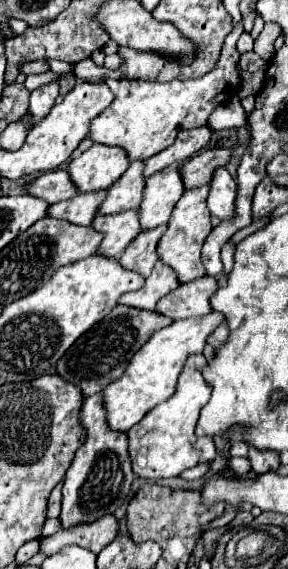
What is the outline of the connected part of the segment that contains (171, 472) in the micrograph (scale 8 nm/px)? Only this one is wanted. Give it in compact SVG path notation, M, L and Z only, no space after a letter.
M202 353L190 355L186 359L186 365L180 373L176 393L156 405L134 429L130 429L128 435L128 449L130 449L130 461L134 475L140 479L162 479L162 477L176 477L180 471L196 467L198 463L210 463L216 457L216 447L210 437L196 437L194 429L198 423L198 411L202 405L208 403L210 397L210 385L202 379L198 367L206 365L206 359Z

